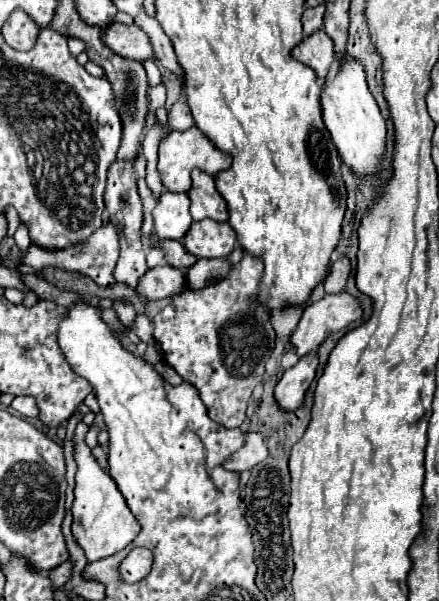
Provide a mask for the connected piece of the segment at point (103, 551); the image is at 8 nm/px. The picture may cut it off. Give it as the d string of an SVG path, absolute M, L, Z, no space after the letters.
M83 422L77 424L73 434L73 458L77 462L77 486L75 486L75 502L73 502L73 536L77 544L85 550L85 556L89 562L107 558L119 550L123 550L127 544L131 544L139 534L139 522L131 514L131 510L125 504L125 498L121 496L115 480L99 466L95 456L91 454L91 448L85 444L85 434L89 426Z

